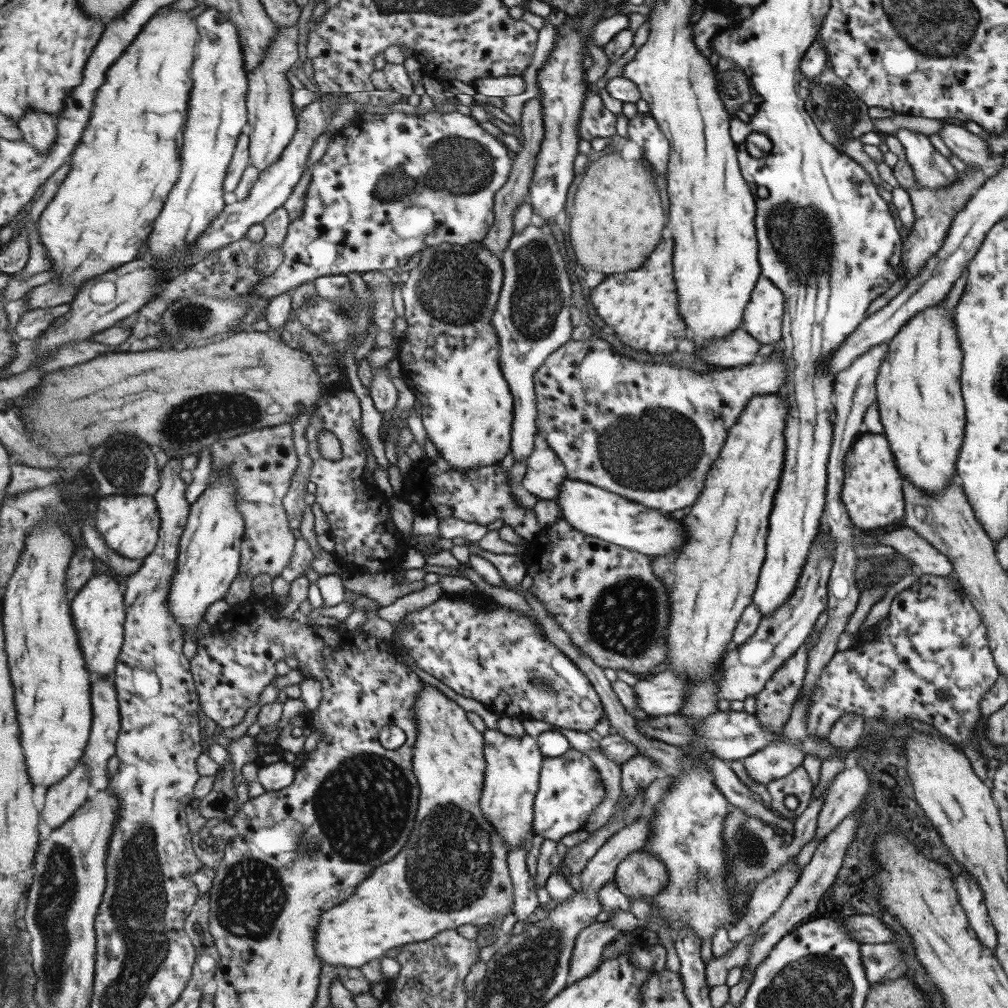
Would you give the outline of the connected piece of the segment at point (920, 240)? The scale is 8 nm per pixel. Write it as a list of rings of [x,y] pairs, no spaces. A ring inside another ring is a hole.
[[[966,166],[964,172],[958,172],[958,180],[953,184],[949,184],[948,188],[920,188],[907,192],[912,204],[914,223],[907,239],[901,243],[903,250],[901,260],[905,262],[904,278],[909,280],[914,277],[917,271],[920,271],[921,266],[926,263],[926,260],[941,246],[955,213],[961,210],[967,199],[970,199],[983,186],[983,181],[985,180],[987,178],[984,177],[984,174],[978,168]]]

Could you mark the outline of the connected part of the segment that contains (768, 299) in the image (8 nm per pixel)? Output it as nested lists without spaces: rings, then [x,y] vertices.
[[[760,276],[745,305],[741,328],[760,344],[772,344],[780,338],[784,298],[782,292],[764,276]]]

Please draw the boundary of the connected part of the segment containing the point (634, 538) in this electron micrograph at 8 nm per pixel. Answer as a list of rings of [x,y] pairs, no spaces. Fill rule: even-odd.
[[[565,477],[556,502],[560,507],[560,516],[568,522],[573,531],[609,541],[609,544],[621,545],[649,558],[666,555],[681,543],[686,543],[683,531],[685,527],[681,527],[679,521],[665,517],[666,513],[647,508],[636,501],[627,500],[615,492],[607,492],[585,481]]]

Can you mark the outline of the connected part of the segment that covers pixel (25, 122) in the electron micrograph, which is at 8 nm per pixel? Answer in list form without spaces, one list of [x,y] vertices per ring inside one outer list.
[[[28,110],[24,118],[17,124],[23,133],[23,140],[27,141],[38,152],[50,150],[58,139],[58,120],[55,114],[42,110]]]

